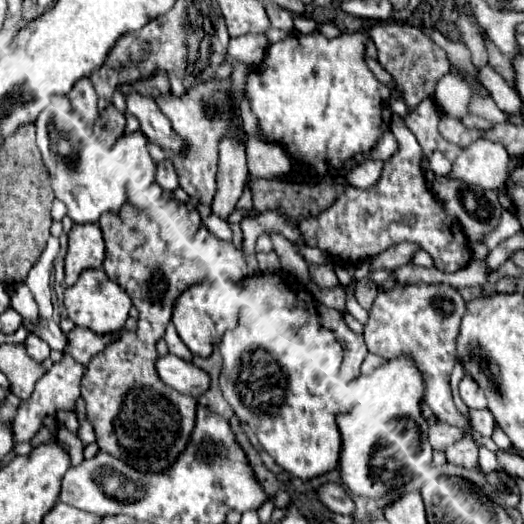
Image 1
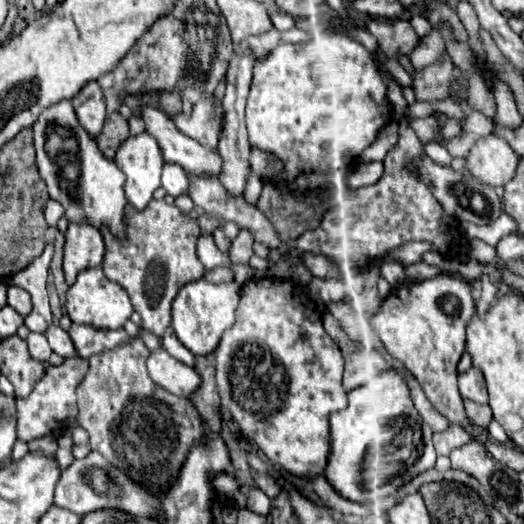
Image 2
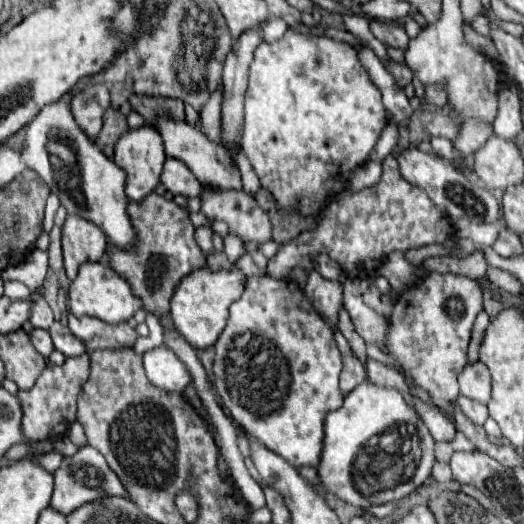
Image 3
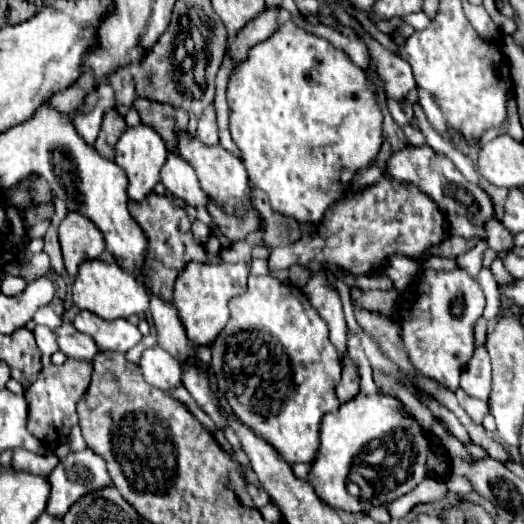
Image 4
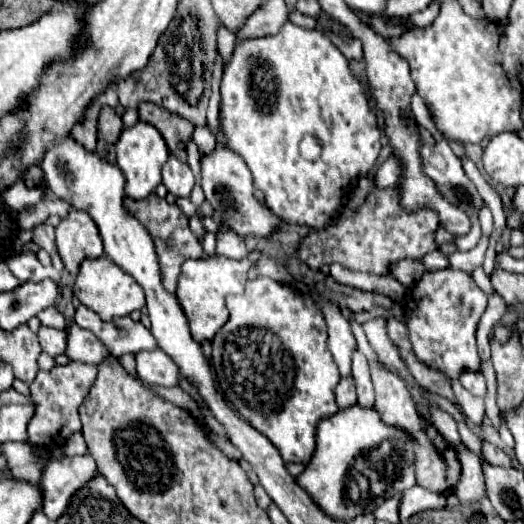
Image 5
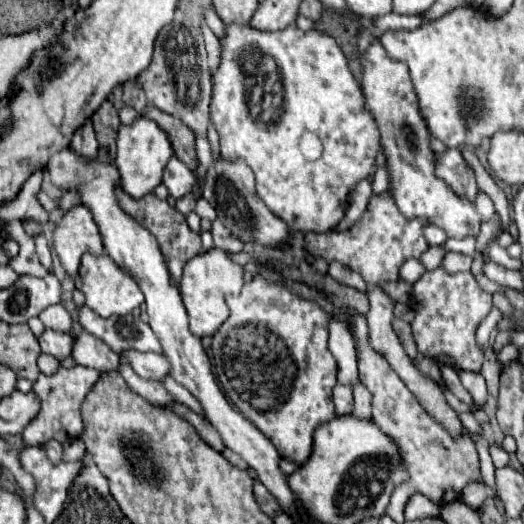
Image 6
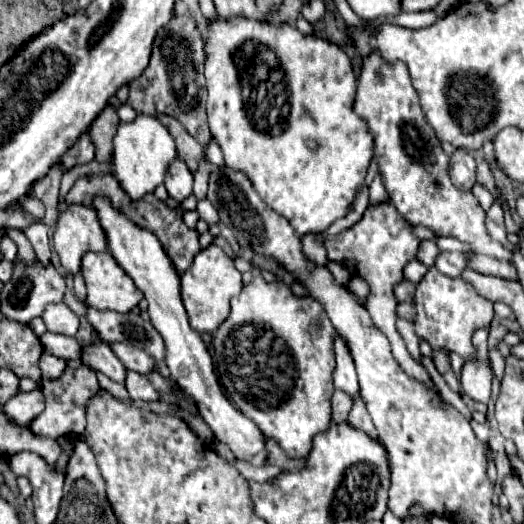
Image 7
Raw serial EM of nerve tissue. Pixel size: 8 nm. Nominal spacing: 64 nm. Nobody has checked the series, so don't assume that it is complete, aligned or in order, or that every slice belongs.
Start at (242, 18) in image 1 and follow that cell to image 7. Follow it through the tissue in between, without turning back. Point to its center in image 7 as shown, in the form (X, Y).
(230, 2)

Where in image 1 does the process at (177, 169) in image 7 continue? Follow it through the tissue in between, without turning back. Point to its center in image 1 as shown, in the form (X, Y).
(166, 175)

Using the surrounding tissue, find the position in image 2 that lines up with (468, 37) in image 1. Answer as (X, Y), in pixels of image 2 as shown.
(470, 36)

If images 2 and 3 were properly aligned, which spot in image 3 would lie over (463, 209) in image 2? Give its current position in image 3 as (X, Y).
(464, 213)

